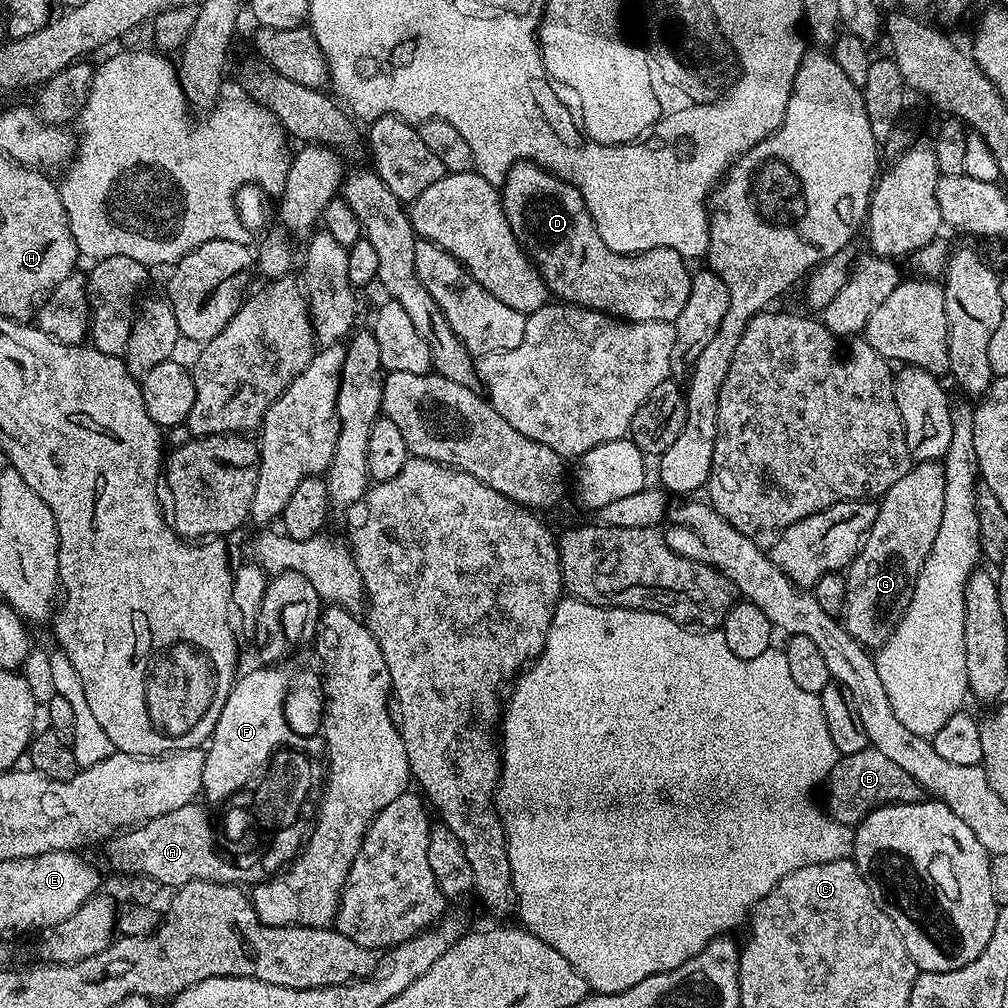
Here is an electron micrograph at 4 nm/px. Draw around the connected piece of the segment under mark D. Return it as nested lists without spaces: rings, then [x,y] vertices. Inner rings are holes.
[[[530,160],[520,163],[508,172],[502,185],[504,213],[510,222],[516,239],[524,245],[532,257],[549,293],[557,301],[566,304],[578,304],[581,308],[593,308],[595,312],[606,312],[621,320],[667,320],[674,322],[686,306],[690,292],[692,272],[687,268],[685,257],[669,248],[655,248],[635,256],[624,256],[620,252],[611,252],[602,242],[596,229],[594,218],[582,198],[582,194],[573,184],[566,183],[562,177],[541,168]]]

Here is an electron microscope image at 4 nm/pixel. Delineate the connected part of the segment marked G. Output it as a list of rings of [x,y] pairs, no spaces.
[[[922,460],[913,463],[912,469],[884,496],[879,497],[878,518],[870,526],[860,552],[846,569],[846,598],[842,623],[857,642],[869,650],[879,649],[896,629],[908,604],[912,601],[914,586],[930,546],[938,534],[942,522],[942,510],[946,510],[946,474],[938,460]]]

